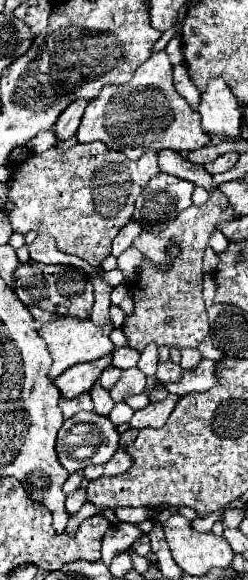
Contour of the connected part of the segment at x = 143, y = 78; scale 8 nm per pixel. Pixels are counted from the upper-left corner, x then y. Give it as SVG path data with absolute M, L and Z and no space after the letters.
M161 50L153 54L145 64L141 64L127 84L103 88L103 92L87 104L79 130L75 134L77 140L85 144L101 140L109 148L123 152L131 160L137 160L141 154L145 154L145 150L171 148L177 152L191 152L209 142L221 142L219 136L209 138L203 132L199 112L193 112L187 100L177 94L177 90L173 88L171 72L173 66Z

